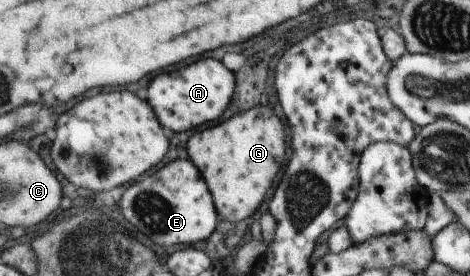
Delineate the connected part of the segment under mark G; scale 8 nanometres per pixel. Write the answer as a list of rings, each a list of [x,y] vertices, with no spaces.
[[[262,107],[248,109],[244,113],[236,113],[228,117],[228,121],[222,121],[210,129],[198,131],[190,143],[186,143],[188,157],[194,161],[194,165],[204,173],[204,179],[208,181],[208,187],[212,189],[212,197],[216,199],[216,209],[219,215],[226,218],[230,225],[250,217],[260,203],[264,201],[268,189],[272,187],[272,179],[278,173],[278,169],[284,163],[286,157],[286,143],[284,143],[284,127],[278,117],[274,117],[270,111]]]

